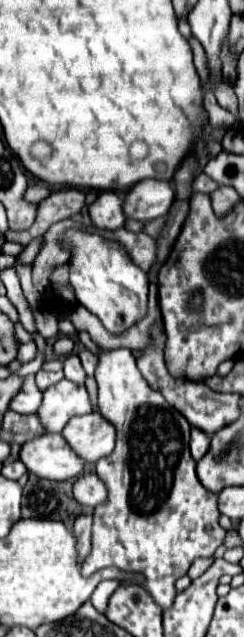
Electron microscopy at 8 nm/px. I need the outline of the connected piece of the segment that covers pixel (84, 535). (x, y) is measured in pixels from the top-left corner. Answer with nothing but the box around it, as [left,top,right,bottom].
[74,515,92,561]

